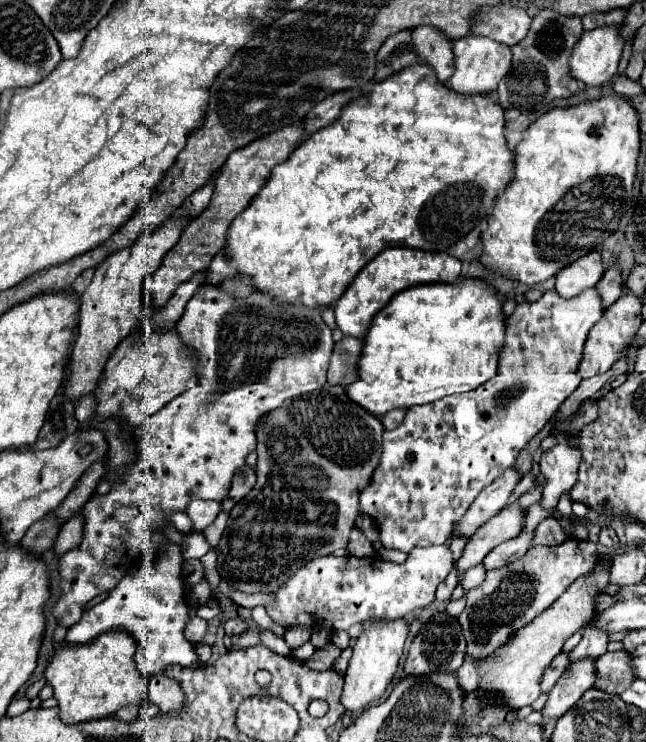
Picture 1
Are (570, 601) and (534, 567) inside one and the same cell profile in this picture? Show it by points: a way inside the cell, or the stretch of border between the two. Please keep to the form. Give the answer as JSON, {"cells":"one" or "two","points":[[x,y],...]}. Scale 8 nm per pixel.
{"cells":"two","points":[[541,612],[544,612],[551,604],[554,604],[567,591],[567,588],[575,583],[575,580],[584,576]]}

